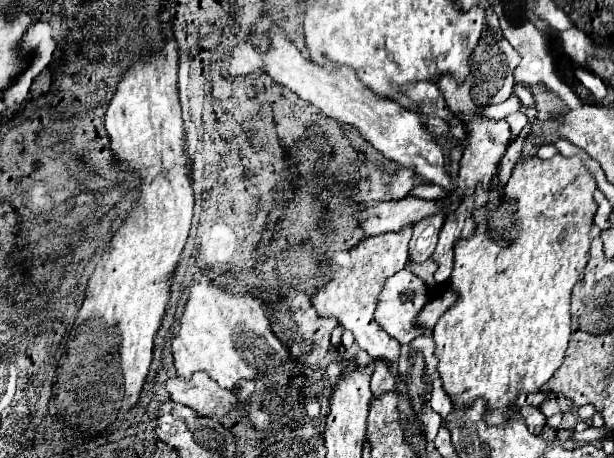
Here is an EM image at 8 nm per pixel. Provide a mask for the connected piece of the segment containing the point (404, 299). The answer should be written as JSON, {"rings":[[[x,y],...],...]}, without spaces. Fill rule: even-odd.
{"rings":[[[400,270],[396,272],[394,276],[390,276],[386,280],[386,288],[380,292],[378,296],[378,304],[376,304],[376,312],[374,312],[374,318],[376,322],[392,336],[396,338],[401,344],[401,354],[398,363],[398,371],[403,376],[407,376],[409,373],[410,364],[409,352],[410,352],[410,340],[416,338],[416,334],[422,334],[422,328],[414,326],[412,320],[416,318],[416,314],[420,312],[420,308],[427,302],[427,286],[425,282],[414,276],[410,270]],[[402,356],[408,356],[408,358],[402,358]]]}

